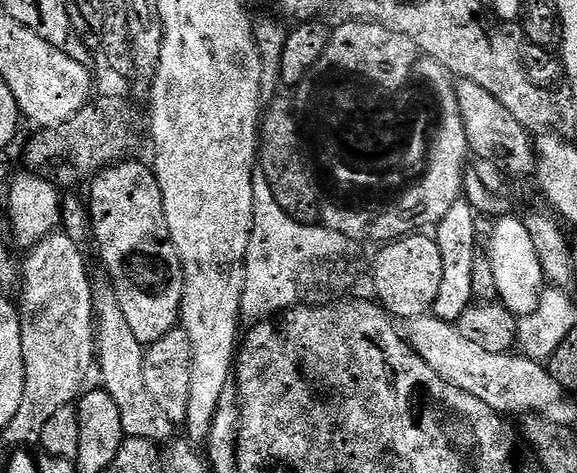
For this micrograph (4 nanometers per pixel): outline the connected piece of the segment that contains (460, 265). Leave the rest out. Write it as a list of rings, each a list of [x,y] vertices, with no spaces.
[[[461,198],[450,207],[446,218],[435,225],[434,238],[438,242],[438,250],[442,250],[442,286],[438,290],[431,315],[440,320],[459,321],[461,314],[474,303],[472,295],[476,292],[476,221],[477,212]]]

